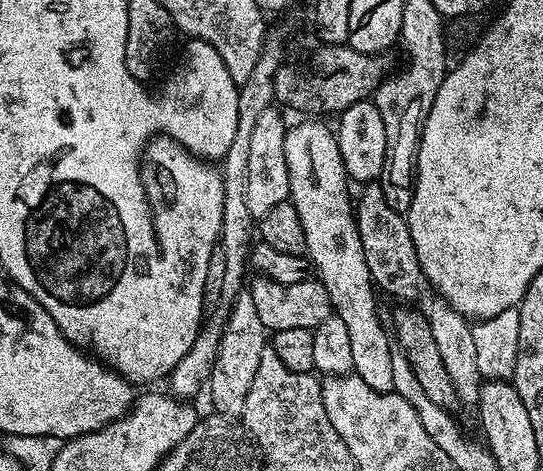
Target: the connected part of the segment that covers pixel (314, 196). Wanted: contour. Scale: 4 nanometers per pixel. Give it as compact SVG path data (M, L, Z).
M302 118L299 124L291 123L286 129L284 158L288 162L289 203L296 206L296 212L300 214L300 224L304 226L307 259L310 260L318 279L328 290L333 313L348 329L354 363L352 372L364 378L364 382L368 382L368 386L372 386L377 392L393 392L392 354L395 349L392 347L392 336L387 325L385 328L378 317L378 300L374 297L376 285L370 278L368 262L364 262L364 246L360 246L360 230L352 211L352 192L350 196L349 188L351 185L348 183L344 158L340 158L338 138L331 125L329 128L321 122L323 121L318 118Z

